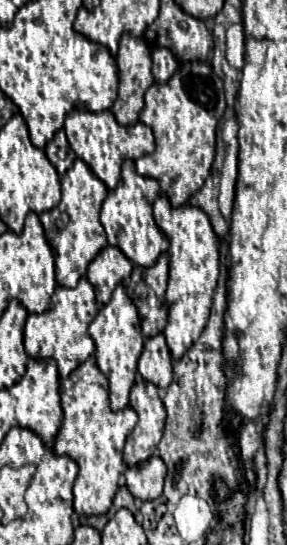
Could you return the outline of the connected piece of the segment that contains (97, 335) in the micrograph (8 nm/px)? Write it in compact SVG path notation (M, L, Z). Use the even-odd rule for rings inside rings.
M124 284L116 286L112 300L106 306L102 306L102 310L92 320L88 332L96 344L98 368L104 372L104 376L110 382L110 406L112 406L112 410L122 410L128 406L128 394L134 384L136 364L138 364L138 358L140 358L140 352L144 346L144 336L140 330L140 316L138 316L138 310L136 310L132 298L128 296Z

